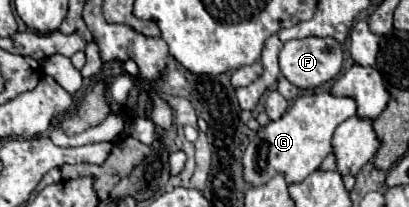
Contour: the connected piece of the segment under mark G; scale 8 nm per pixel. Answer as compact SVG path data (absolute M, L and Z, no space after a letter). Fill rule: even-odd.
M330 90L298 96L280 120L271 121L264 126L264 130L260 128L254 140L248 144L242 156L244 180L258 186L270 180L274 172L282 172L290 184L302 182L310 172L320 168L322 160L332 152L332 136L336 128L354 114L356 102L348 96L336 96Z

